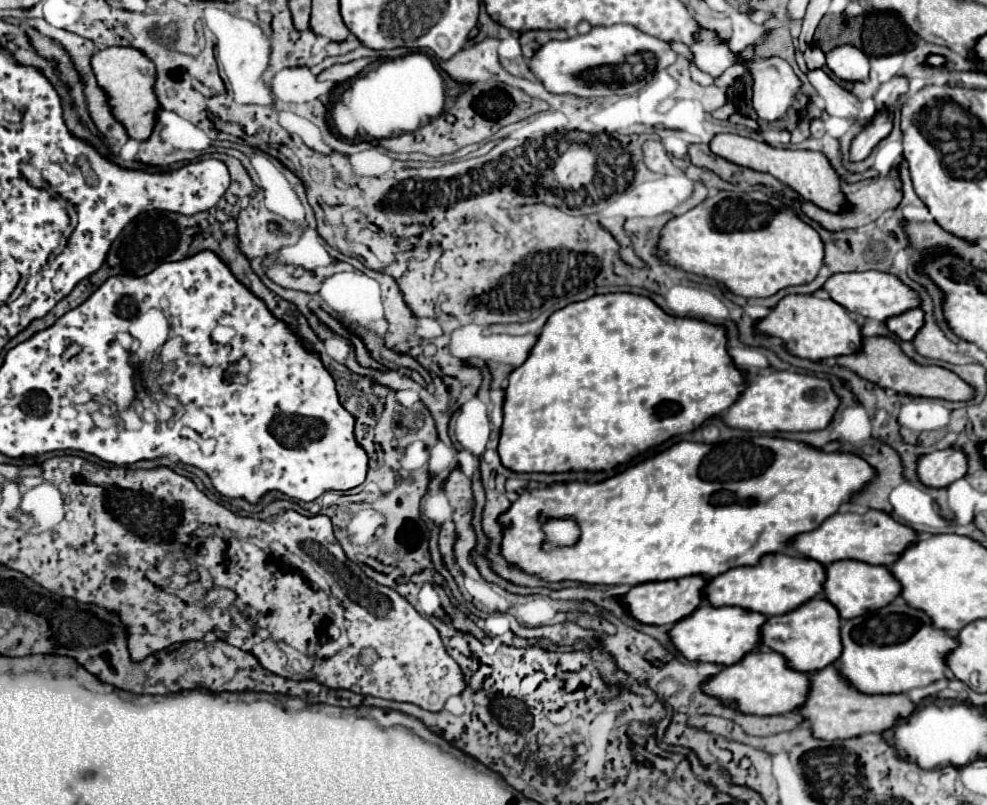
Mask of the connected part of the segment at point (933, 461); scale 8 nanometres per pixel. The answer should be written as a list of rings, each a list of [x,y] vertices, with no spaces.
[[[932,450],[922,456],[916,466],[918,480],[928,488],[946,488],[954,480],[964,478],[968,466],[966,456],[960,450]]]

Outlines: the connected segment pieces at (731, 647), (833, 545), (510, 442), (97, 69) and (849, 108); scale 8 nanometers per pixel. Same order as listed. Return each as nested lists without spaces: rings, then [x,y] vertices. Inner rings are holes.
[[[700,604],[690,616],[678,620],[668,636],[674,648],[690,662],[712,662],[718,666],[736,664],[744,654],[756,648],[756,628],[766,616],[758,612],[744,612],[742,608],[712,608],[710,604]]]
[[[868,510],[866,514],[856,512],[836,512],[828,516],[816,530],[794,536],[788,546],[798,550],[804,558],[812,558],[822,566],[836,560],[860,560],[876,566],[890,566],[910,544],[916,542],[912,528],[896,522],[890,514],[880,510]]]
[[[604,294],[604,296],[592,296],[588,300],[568,304],[566,308],[556,310],[544,324],[542,334],[538,336],[534,348],[530,350],[526,362],[512,370],[508,378],[508,388],[504,396],[504,422],[500,430],[500,442],[498,442],[498,454],[502,464],[512,472],[568,472],[568,470],[588,470],[588,472],[600,472],[610,470],[618,464],[628,462],[630,458],[646,452],[648,448],[662,444],[664,440],[686,434],[702,426],[702,422],[710,416],[726,412],[740,392],[744,390],[744,374],[734,366],[732,358],[726,352],[726,336],[724,328],[712,326],[702,320],[694,318],[678,318],[664,314],[650,298],[636,296],[636,294]]]
[[[104,48],[92,54],[90,58],[92,72],[98,80],[98,86],[106,94],[106,104],[112,110],[112,116],[126,128],[128,136],[142,142],[150,136],[152,126],[156,122],[156,96],[152,92],[152,76],[154,64],[136,48]]]
[[[810,70],[806,76],[808,76],[810,84],[816,88],[816,92],[822,96],[824,108],[828,110],[830,116],[850,118],[850,116],[856,116],[860,112],[860,100],[852,92],[840,88],[822,70]]]

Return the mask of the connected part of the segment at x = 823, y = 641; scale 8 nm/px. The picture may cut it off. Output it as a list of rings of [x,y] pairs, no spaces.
[[[816,596],[782,616],[770,616],[760,630],[760,644],[782,654],[786,666],[796,672],[808,674],[826,668],[828,664],[834,664],[840,656],[840,616],[836,608],[828,604],[828,600]]]

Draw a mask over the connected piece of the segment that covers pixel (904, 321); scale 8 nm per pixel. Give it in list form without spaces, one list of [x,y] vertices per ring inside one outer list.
[[[910,308],[898,316],[892,316],[892,318],[886,318],[884,320],[886,328],[896,334],[898,338],[902,340],[912,340],[916,336],[916,332],[922,328],[924,324],[924,316],[922,316],[922,310],[920,308]]]

